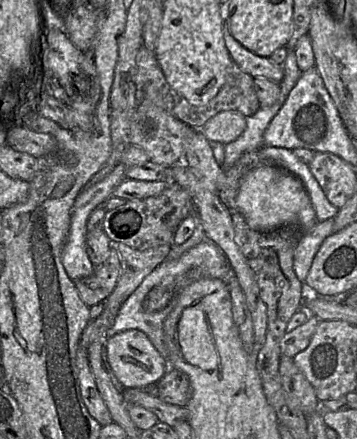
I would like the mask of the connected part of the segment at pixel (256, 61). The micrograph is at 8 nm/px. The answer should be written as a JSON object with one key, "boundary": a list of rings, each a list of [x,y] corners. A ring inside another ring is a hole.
{"boundary":[[[223,20],[222,34],[231,60],[252,77],[263,77],[279,83],[284,75],[282,65],[273,63],[267,57],[261,57],[244,48],[229,33],[227,20]]]}

